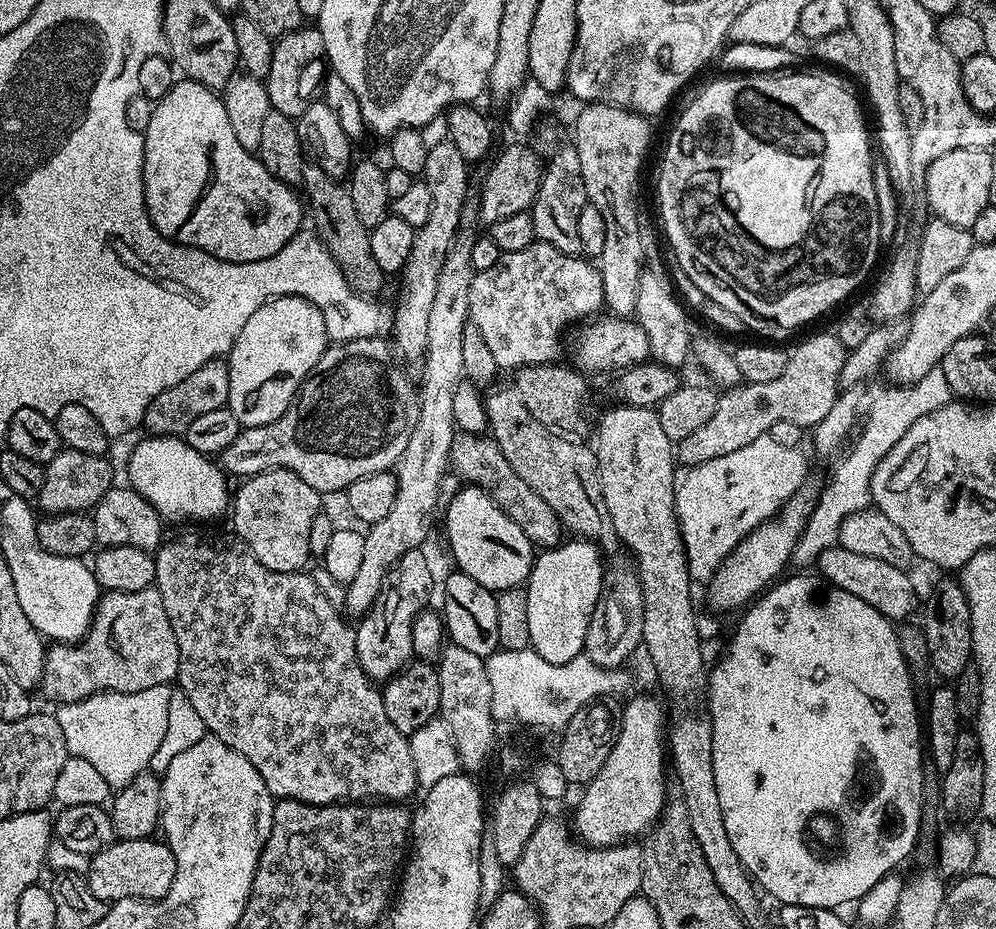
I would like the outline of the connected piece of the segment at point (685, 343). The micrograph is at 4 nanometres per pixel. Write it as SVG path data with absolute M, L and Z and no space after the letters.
M649 261L641 268L638 282L638 297L633 312L636 323L640 324L650 341L651 359L655 363L666 364L679 369L689 359L692 334L688 332L687 311L675 294L671 273L656 263Z

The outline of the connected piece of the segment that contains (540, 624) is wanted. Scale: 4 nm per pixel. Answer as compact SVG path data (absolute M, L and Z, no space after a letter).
M574 538L541 551L525 585L530 646L546 662L561 665L583 653L586 629L604 584L601 549L592 541Z

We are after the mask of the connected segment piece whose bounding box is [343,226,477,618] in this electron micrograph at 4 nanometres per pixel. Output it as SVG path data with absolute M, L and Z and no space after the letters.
M468 226L461 227L456 234L456 241L452 248L444 256L444 265L438 274L438 282L434 290L434 306L430 306L430 318L426 322L427 348L423 349L424 356L424 381L419 381L420 413L418 422L410 434L410 442L406 442L406 450L402 454L400 463L396 465L396 501L390 506L386 518L378 518L378 522L367 525L364 532L364 550L362 563L354 577L344 589L343 607L348 608L347 615L355 618L363 617L368 609L372 608L378 598L378 594L384 585L386 574L412 548L420 548L423 540L428 536L428 527L432 524L432 515L436 512L436 503L440 500L440 483L444 480L444 471L447 473L452 459L452 442L458 435L458 429L454 422L454 390L456 383L465 379L462 366L462 330L470 323L468 311L470 310L470 282L473 278L472 263L470 262L470 250L474 246L477 233L471 232Z

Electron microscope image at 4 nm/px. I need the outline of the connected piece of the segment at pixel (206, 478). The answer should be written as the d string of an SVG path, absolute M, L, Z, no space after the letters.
M149 435L144 439L148 440L128 456L127 483L154 506L161 521L184 524L187 520L212 520L229 511L229 481L225 469L213 457L202 455L178 436Z

